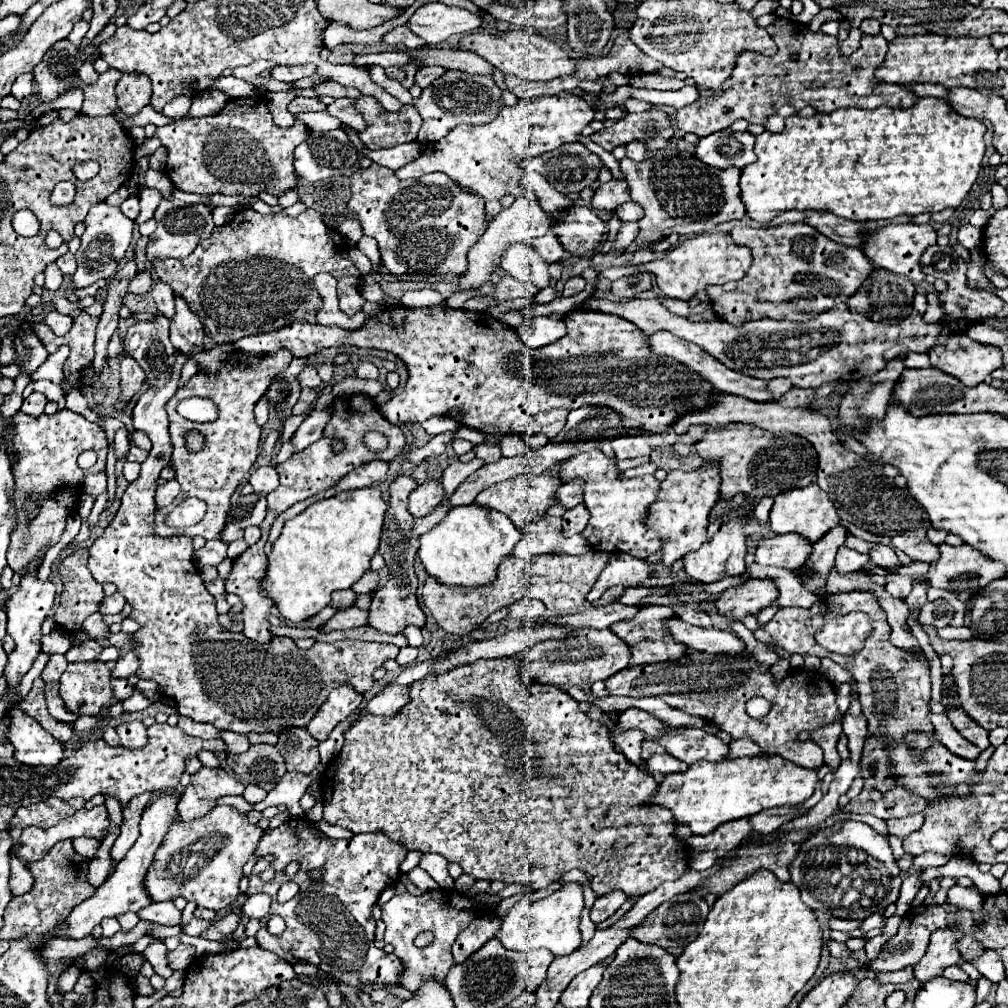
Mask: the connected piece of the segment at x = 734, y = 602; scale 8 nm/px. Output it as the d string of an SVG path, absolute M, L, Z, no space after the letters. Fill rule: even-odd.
M751 578L737 588L725 590L717 598L715 606L717 606L719 614L741 622L745 616L749 616L749 614L757 616L759 610L771 606L777 600L777 596L779 596L779 592L777 592L777 586L773 580Z

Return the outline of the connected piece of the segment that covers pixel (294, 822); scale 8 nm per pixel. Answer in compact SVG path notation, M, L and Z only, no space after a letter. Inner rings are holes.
M291 818L275 830L267 830L257 846L257 856L273 854L275 860L259 860L249 878L249 894L265 892L271 898L277 896L277 890L283 882L293 880L299 884L299 894L285 904L273 900L269 916L261 918L261 930L257 932L255 940L263 950L275 952L289 964L315 964L319 972L327 974L331 980L349 986L363 986L363 984L381 984L381 986L395 986L399 984L399 974L403 970L401 960L395 954L385 954L383 950L375 948L375 920L371 910L379 898L379 894L397 884L401 872L399 864L407 856L407 850L387 840L383 832L373 834L355 834L351 840L333 840L325 838L319 840L315 836L315 826L305 818ZM289 862L299 864L299 872L289 878L285 868ZM267 866L277 870L271 882L261 882L259 872ZM321 868L325 872L323 880L313 884L309 882L309 872ZM279 914L287 928L283 934L273 936L267 930L269 918Z

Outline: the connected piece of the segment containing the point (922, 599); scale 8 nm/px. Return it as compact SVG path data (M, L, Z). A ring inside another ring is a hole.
M925 576L924 582L914 581L912 590L909 596L904 599L904 602L909 608L921 608L927 602L927 588L929 588L929 580Z

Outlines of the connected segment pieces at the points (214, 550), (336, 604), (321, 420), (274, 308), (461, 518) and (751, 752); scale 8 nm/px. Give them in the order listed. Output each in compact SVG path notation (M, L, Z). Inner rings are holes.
M209 540L201 550L195 552L195 562L199 568L217 566L227 552L227 544L223 540Z
M337 590L331 596L331 606L339 612L339 610L347 610L351 608L355 602L355 592L353 590Z
M313 410L305 420L303 424L297 428L297 432L293 434L293 444L295 444L295 450L301 452L301 448L313 444L317 438L323 436L323 428L325 424L329 422L329 410Z
M251 208L237 210L233 220L225 226L213 230L213 236L201 240L197 248L183 260L153 260L153 270L159 280L169 284L175 296L185 298L189 308L197 314L203 330L215 340L215 344L231 344L239 338L253 336L257 332L273 332L283 328L291 320L305 320L317 324L315 316L323 306L319 292L313 286L313 276L319 272L329 272L337 280L339 308L353 316L361 312L365 298L361 296L361 272L349 260L349 246L343 236L321 222L321 214L315 210L305 210L297 218L283 212L279 214L259 214Z
M475 504L455 506L441 524L419 536L419 558L425 572L433 576L439 584L445 584L449 588L477 588L487 586L497 578L499 564L513 554L519 538L521 532L505 514L489 508L479 508Z
M733 740L729 744L729 756L731 758L755 758L755 756L765 756L765 752L761 748L757 748L757 744L753 744L753 740Z

